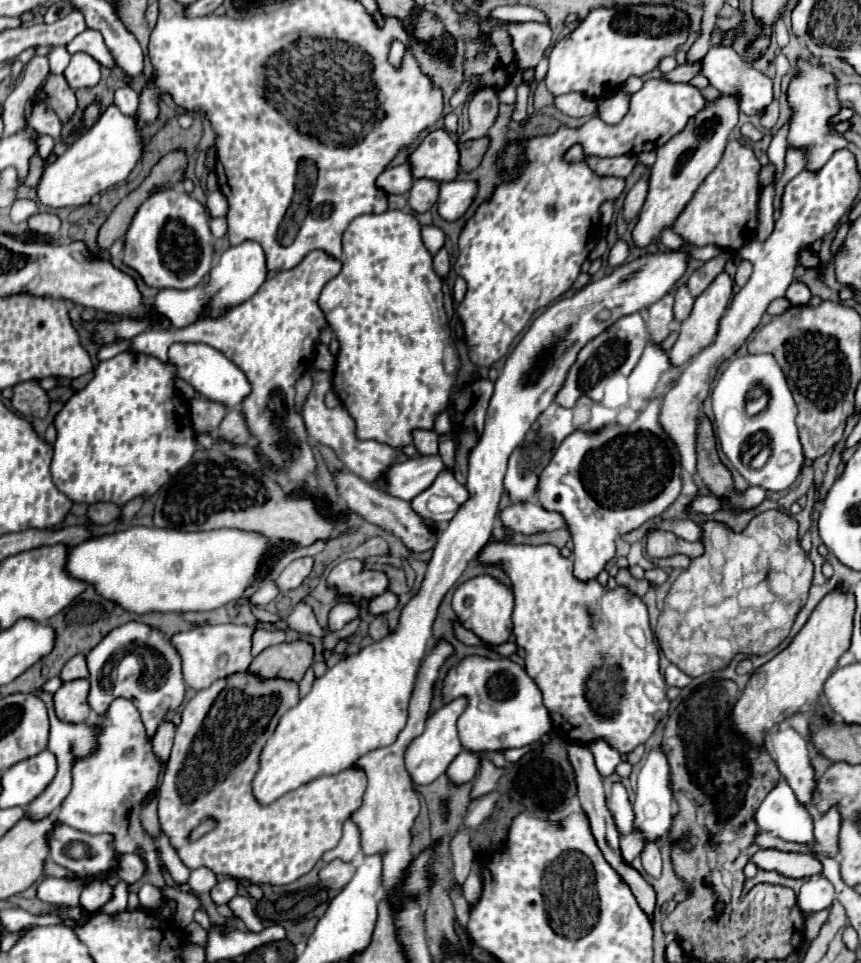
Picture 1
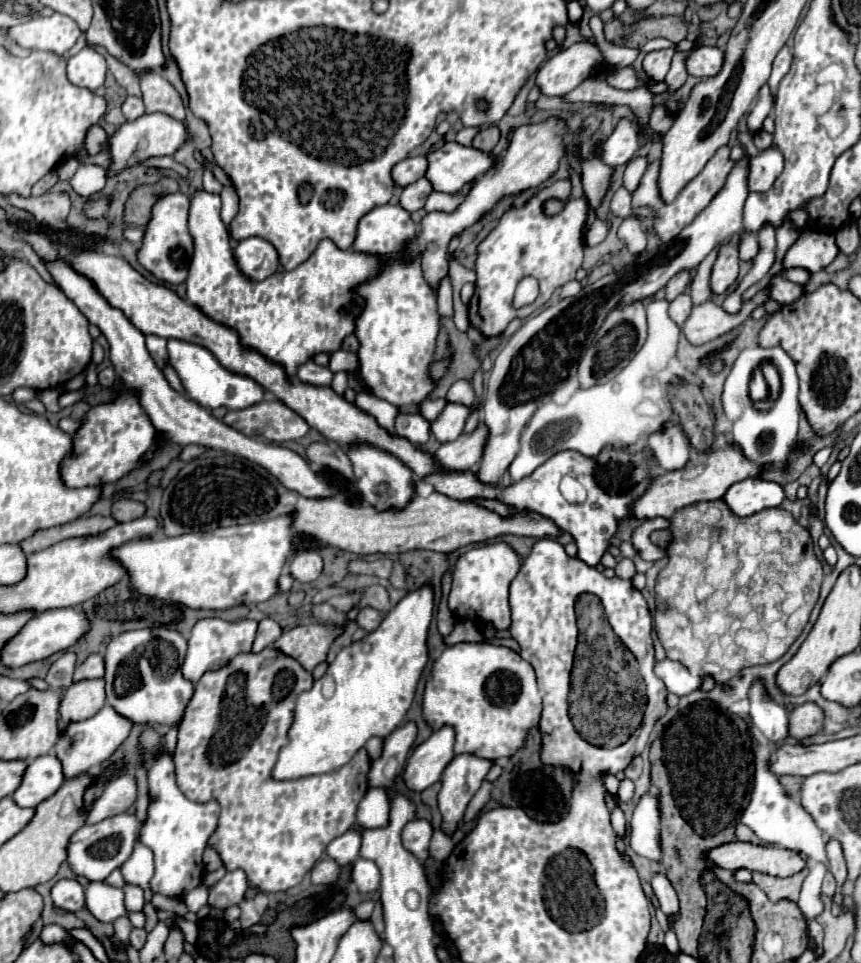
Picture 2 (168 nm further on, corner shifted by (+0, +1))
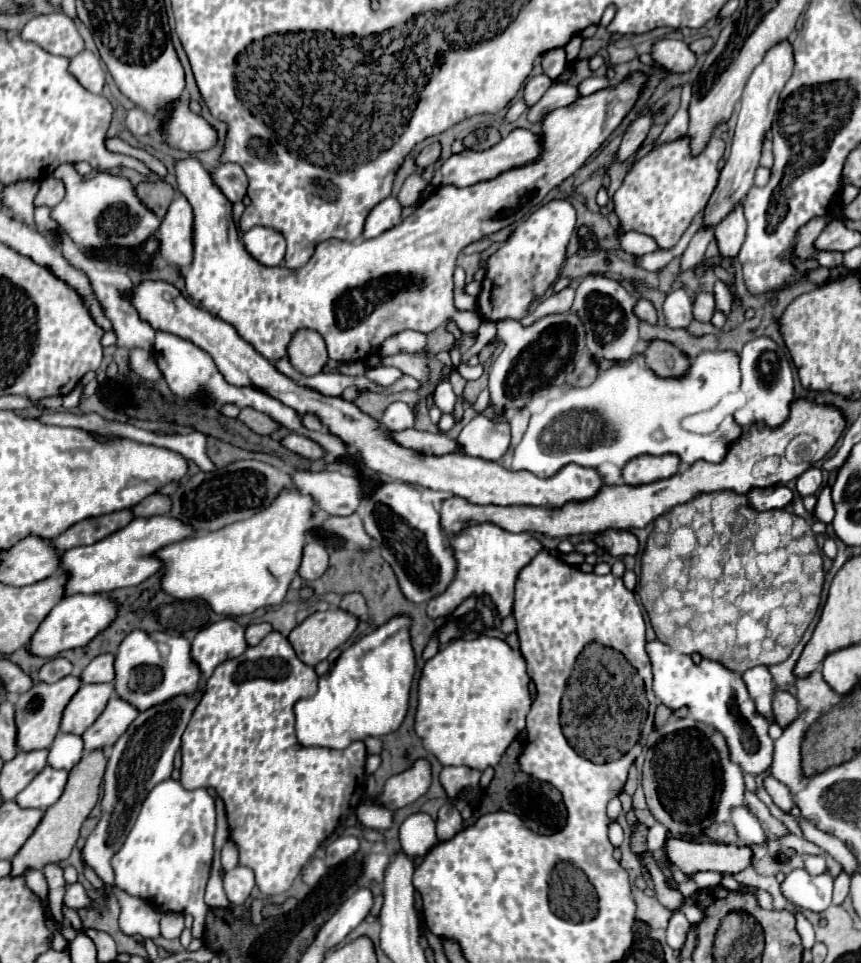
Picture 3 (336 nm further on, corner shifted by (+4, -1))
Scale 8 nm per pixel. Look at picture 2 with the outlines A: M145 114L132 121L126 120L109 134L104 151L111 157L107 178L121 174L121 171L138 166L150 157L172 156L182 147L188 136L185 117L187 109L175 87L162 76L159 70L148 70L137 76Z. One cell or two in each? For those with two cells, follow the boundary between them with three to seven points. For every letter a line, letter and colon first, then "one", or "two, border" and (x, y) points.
A: two, border (145, 114), (161, 112), (184, 122)

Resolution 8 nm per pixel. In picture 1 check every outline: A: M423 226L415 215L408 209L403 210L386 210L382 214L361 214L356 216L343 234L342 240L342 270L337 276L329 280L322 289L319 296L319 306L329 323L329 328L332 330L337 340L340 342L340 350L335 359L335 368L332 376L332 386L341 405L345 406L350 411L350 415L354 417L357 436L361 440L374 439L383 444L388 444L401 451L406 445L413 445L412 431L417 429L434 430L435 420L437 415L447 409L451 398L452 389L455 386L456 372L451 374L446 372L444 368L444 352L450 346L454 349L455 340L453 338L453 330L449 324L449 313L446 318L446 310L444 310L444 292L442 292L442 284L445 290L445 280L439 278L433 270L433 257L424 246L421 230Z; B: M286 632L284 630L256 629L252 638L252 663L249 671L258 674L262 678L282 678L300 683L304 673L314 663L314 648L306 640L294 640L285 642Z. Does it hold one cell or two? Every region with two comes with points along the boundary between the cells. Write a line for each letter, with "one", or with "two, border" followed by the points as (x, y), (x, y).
A: one
B: two, border (285, 642), (269, 645), (253, 657)

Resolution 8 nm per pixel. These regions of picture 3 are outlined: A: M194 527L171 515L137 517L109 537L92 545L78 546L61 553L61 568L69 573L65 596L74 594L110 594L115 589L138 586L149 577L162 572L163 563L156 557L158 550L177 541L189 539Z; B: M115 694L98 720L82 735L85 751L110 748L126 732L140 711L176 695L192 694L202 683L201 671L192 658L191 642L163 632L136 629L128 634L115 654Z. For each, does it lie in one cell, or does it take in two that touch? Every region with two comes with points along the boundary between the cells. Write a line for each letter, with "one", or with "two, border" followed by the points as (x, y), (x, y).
A: one
B: two, border (114, 695), (128, 700), (139, 711)

